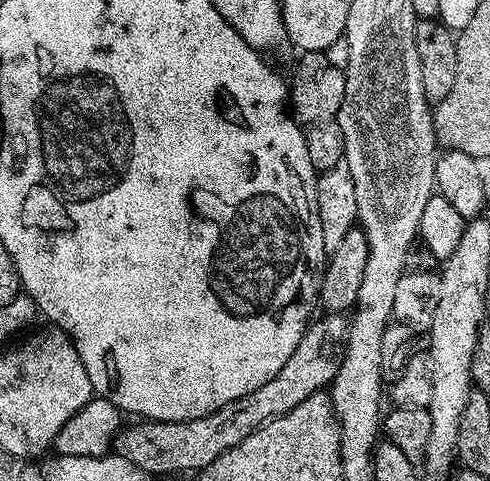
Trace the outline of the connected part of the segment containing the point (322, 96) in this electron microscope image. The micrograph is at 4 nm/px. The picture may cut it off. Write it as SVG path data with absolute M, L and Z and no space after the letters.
M323 51L304 52L297 63L293 83L291 79L287 91L292 117L303 133L303 141L307 141L307 157L311 157L311 165L319 173L335 169L335 165L339 165L345 158L343 133L339 129L339 109L345 96L345 73L329 57Z

